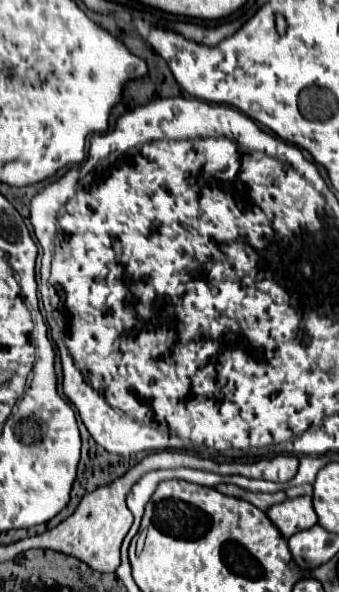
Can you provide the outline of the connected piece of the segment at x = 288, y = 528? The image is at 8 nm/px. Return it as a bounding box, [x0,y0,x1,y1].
[266,497,318,539]

